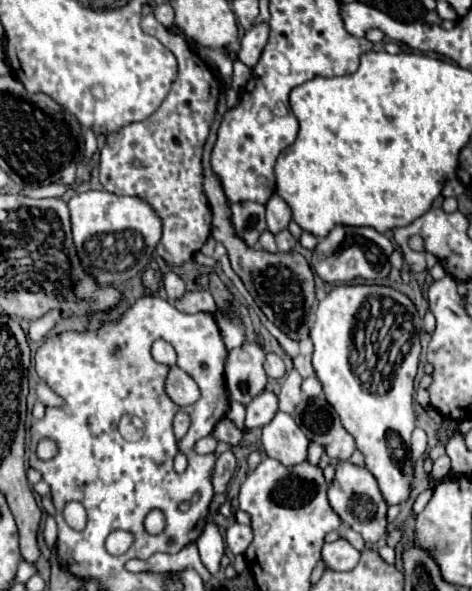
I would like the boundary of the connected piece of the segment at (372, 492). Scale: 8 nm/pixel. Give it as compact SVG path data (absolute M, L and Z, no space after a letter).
M340 462L336 468L336 478L332 480L330 488L328 488L328 500L330 506L334 508L334 512L350 524L350 528L354 528L356 532L362 534L362 538L366 542L378 542L384 534L386 534L386 510L388 504L382 498L376 478L362 466L354 466L350 462Z

